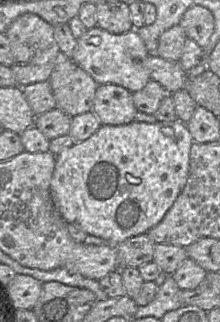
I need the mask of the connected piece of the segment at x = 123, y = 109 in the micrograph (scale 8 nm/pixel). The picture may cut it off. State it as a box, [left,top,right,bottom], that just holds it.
[92,84,138,126]

